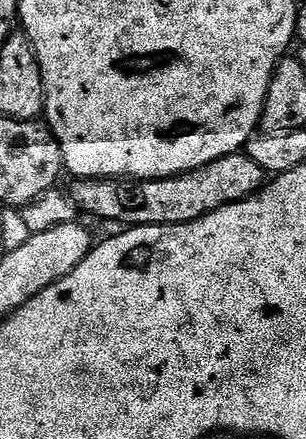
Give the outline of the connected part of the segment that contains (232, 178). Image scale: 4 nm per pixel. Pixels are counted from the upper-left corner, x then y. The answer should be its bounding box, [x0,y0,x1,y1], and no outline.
[67,151,267,226]

